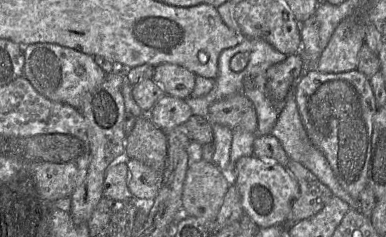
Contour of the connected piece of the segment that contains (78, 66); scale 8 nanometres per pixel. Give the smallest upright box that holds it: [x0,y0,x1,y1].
[23,43,106,109]

